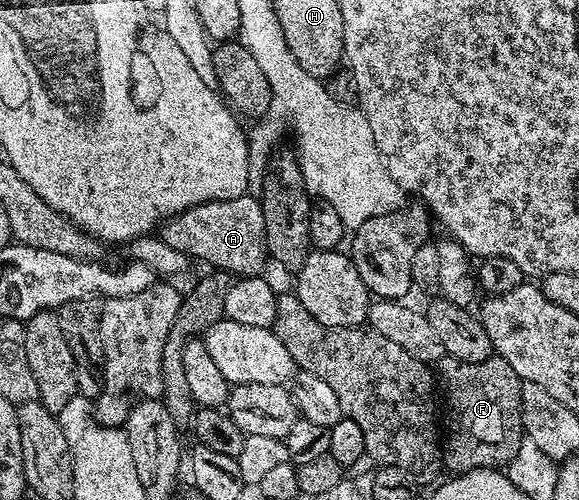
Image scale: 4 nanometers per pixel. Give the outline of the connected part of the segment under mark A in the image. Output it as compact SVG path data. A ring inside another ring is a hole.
M250 193L242 194L229 200L217 200L206 202L200 206L194 206L186 210L184 214L175 214L168 218L161 226L161 237L169 248L177 248L177 252L186 254L188 259L200 258L208 262L208 267L215 270L225 270L232 276L259 276L264 273L263 269L269 265L269 257L266 246L265 216L262 212L262 204L258 197Z

